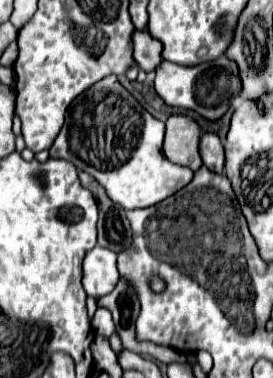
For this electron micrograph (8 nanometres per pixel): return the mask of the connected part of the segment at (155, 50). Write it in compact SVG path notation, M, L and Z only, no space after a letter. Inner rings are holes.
M134 30L132 32L132 44L134 44L134 60L144 72L152 72L162 62L162 46L158 40L154 40L146 30Z

